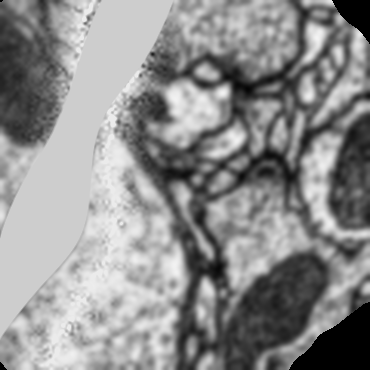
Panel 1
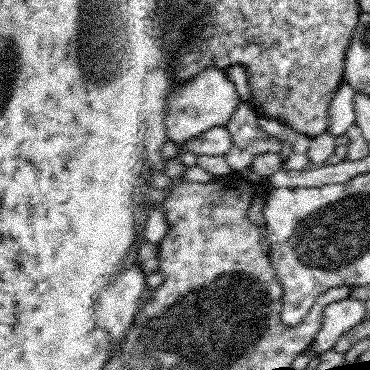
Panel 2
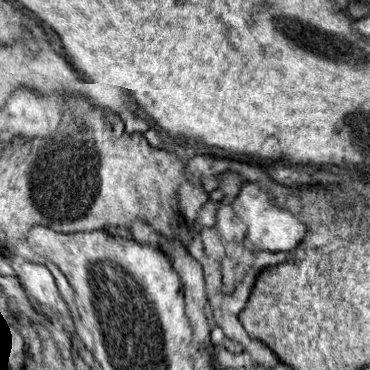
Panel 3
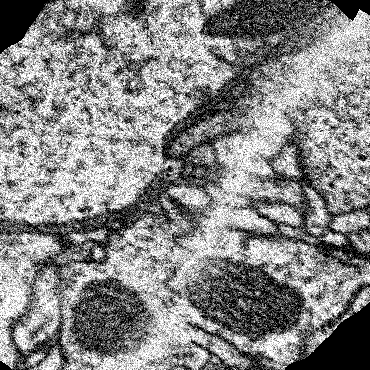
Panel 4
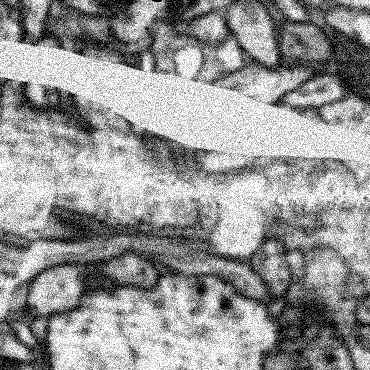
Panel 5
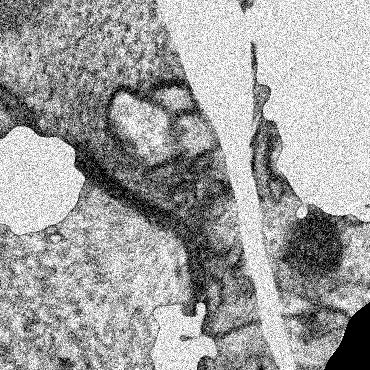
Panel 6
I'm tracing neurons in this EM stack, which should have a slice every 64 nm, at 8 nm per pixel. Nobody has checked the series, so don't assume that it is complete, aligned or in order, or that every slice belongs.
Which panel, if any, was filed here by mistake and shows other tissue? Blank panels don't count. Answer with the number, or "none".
5

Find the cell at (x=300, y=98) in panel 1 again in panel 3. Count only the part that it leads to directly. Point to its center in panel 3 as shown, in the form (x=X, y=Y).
(x=231, y=326)

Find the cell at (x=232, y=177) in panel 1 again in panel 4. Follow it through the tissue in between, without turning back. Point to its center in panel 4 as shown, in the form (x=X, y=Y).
(x=191, y=196)

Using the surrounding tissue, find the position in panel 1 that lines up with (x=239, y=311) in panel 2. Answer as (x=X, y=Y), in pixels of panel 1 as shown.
(x=303, y=277)

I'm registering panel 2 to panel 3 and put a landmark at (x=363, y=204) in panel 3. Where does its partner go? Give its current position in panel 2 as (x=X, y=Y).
(x=176, y=21)

